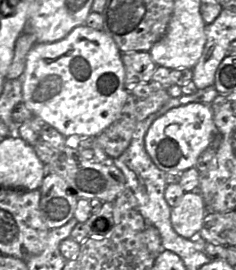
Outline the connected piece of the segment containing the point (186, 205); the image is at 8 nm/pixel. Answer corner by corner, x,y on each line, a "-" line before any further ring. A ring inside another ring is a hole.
199,191
185,192
179,203
171,208
171,223
173,229
182,237
196,239
206,216
206,205

